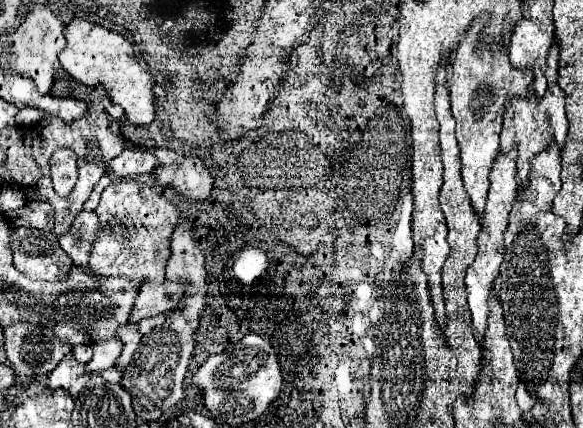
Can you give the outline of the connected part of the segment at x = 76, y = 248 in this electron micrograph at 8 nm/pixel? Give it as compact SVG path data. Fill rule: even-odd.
M81 211L75 217L71 229L63 235L63 249L73 259L73 263L79 265L79 269L87 271L95 279L105 279L89 267L91 245L95 243L95 233L99 233L99 229L103 229L103 225L99 225L99 215L95 215L95 211Z

